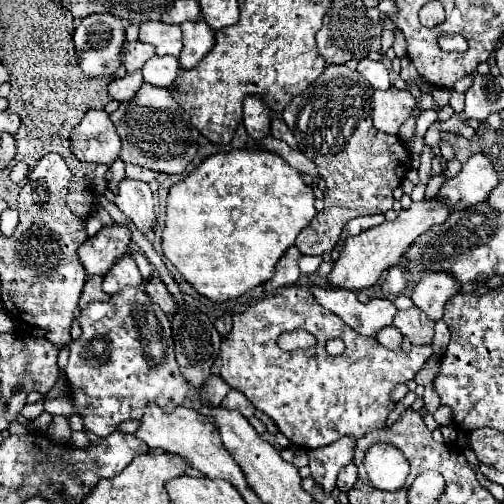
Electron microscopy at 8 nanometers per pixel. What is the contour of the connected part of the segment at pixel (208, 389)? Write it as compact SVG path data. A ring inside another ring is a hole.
M209 376L209 380L205 382L203 386L203 394L201 396L201 404L211 404L211 406L219 406L221 400L225 398L225 394L229 392L231 388L227 386L227 382L223 382L221 376Z

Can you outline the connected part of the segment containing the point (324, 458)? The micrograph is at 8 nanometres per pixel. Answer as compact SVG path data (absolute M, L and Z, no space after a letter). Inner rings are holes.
M345 436L337 440L337 444L329 444L307 452L311 478L319 482L323 492L331 494L335 490L335 480L339 470L353 460L353 448L355 448L355 440Z

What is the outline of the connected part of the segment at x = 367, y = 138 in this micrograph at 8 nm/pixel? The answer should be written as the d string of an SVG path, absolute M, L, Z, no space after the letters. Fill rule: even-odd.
M327 66L315 84L307 86L307 90L295 96L293 102L283 110L283 120L297 138L299 150L317 166L317 176L325 182L323 212L319 212L295 240L301 254L321 256L331 252L349 220L367 214L385 214L391 210L393 190L401 186L405 174L411 170L411 154L405 142L399 136L379 132L371 124L371 92L373 88L367 84L367 80L363 80L363 76L359 76L359 72L353 72L347 66Z

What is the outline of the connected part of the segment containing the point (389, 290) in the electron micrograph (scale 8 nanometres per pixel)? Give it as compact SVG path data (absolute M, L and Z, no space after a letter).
M393 266L387 270L387 278L381 286L385 296L395 296L399 292L403 292L407 288L407 280L405 280L405 272L399 266Z

